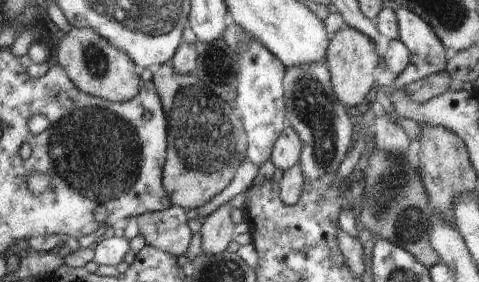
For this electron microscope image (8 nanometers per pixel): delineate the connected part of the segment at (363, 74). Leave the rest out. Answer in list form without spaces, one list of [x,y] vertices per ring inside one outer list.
[[[348,25],[342,26],[328,41],[324,59],[327,61],[336,98],[348,108],[358,106],[366,100],[368,92],[374,86],[374,68],[382,59],[372,40]]]

